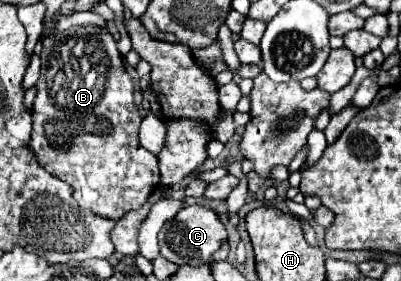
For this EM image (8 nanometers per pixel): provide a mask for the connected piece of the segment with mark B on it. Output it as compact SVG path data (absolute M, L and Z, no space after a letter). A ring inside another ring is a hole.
M71 28L67 32L59 32L51 38L43 38L43 52L41 52L41 76L37 82L37 98L33 102L33 132L31 132L31 148L37 154L37 160L55 176L59 176L61 180L65 180L67 184L71 184L73 188L73 198L77 200L77 204L85 210L95 212L101 218L111 218L111 220L119 220L123 214L131 212L133 208L141 208L141 204L145 204L145 200L151 196L151 192L159 186L159 168L157 168L157 158L147 152L141 144L139 144L139 124L141 124L141 114L135 106L133 100L133 80L131 76L125 72L123 68L123 60L121 54L117 50L117 44L113 40L113 36L105 30L99 28Z

